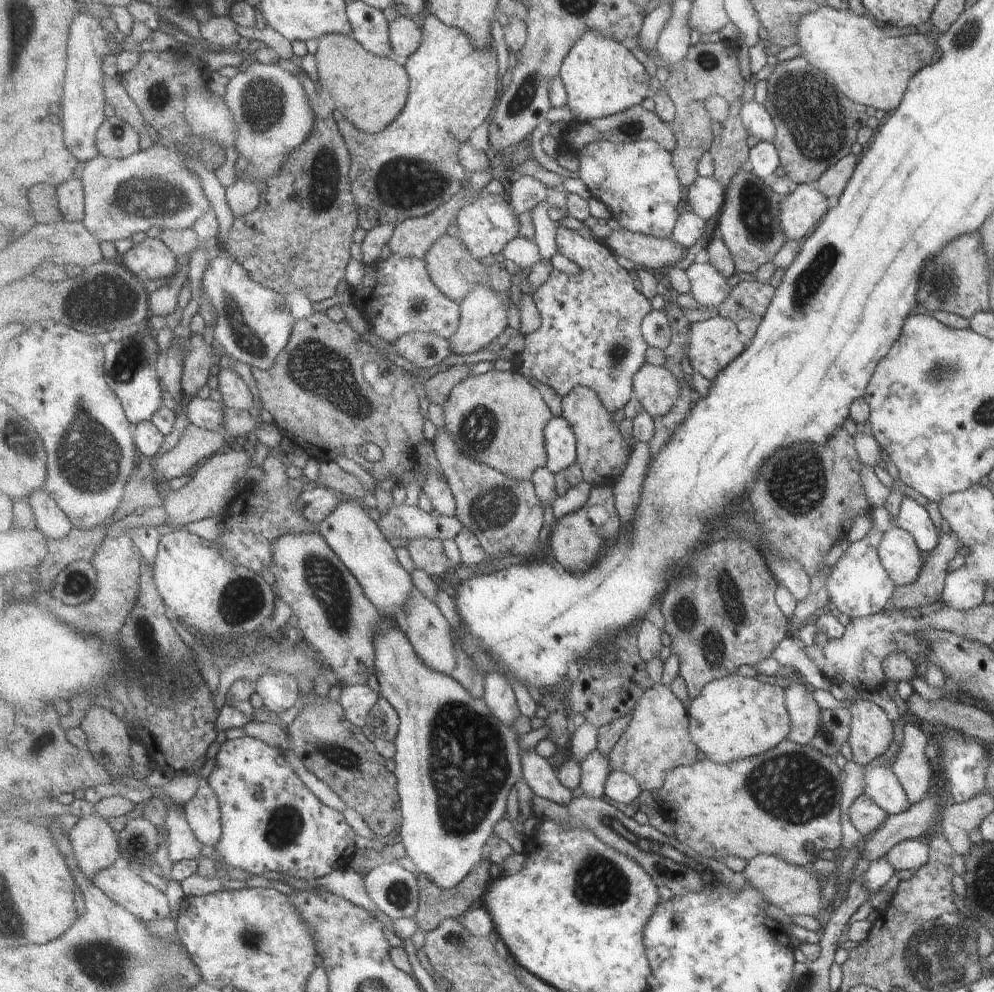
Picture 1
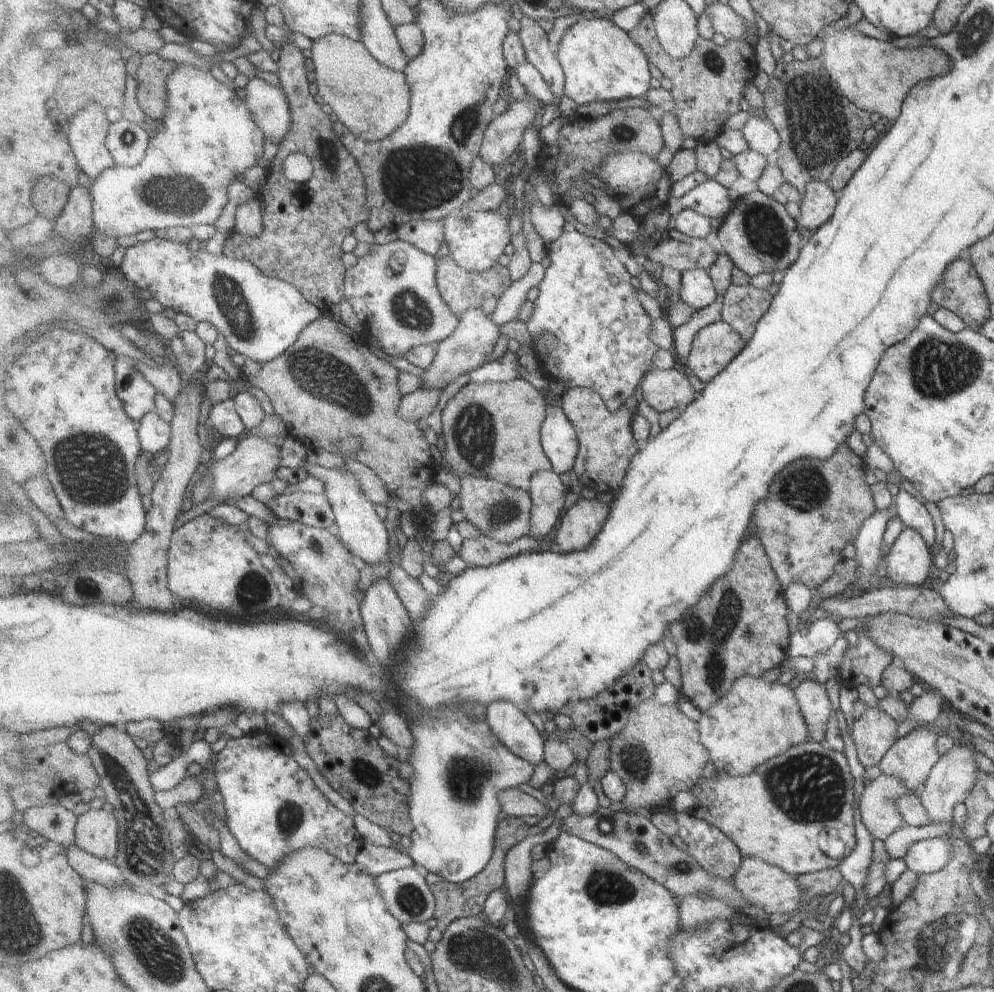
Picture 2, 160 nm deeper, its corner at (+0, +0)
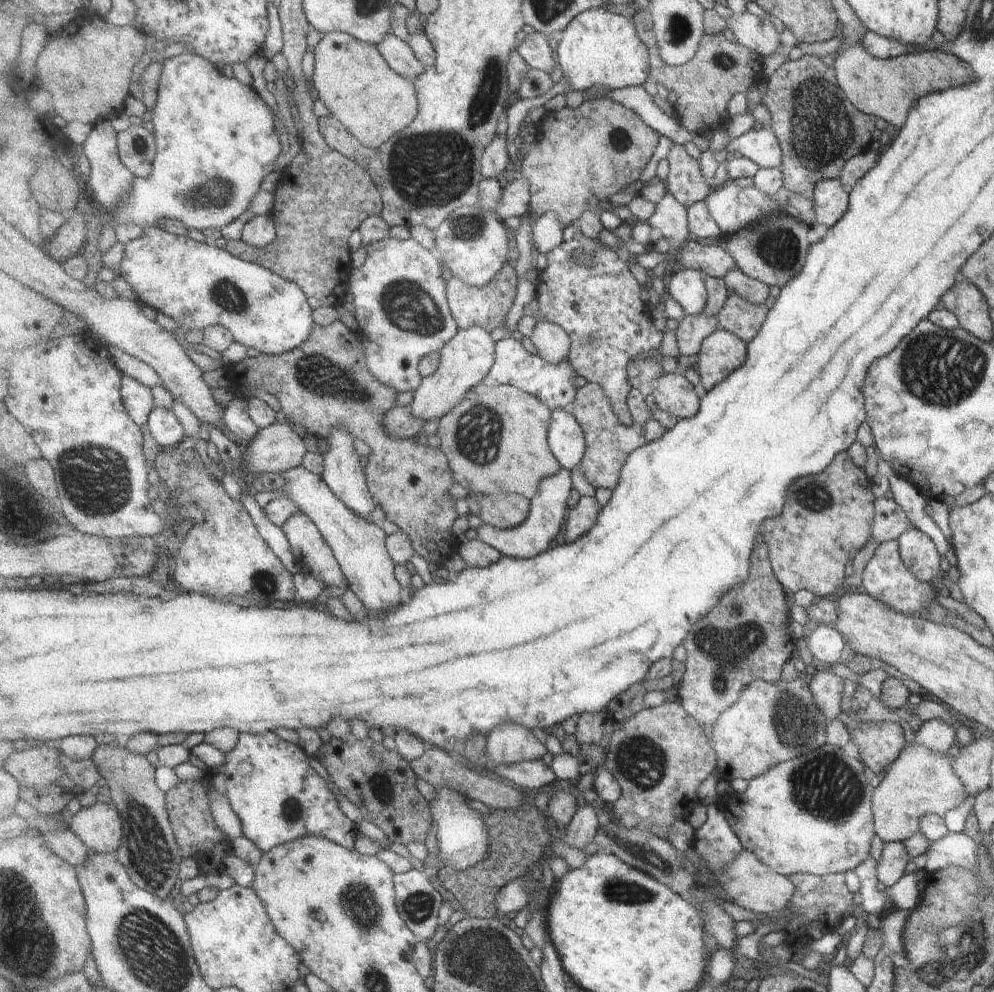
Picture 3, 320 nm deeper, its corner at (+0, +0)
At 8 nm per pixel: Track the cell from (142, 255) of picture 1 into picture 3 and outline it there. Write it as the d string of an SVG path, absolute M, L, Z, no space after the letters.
M159 225L144 229L143 234L139 238L126 243L125 258L122 260L122 277L133 288L134 292L137 294L138 301L141 301L142 305L151 306L157 312L171 317L183 330L186 331L197 328L197 330L204 331L207 327L221 325L231 330L236 343L241 343L247 349L255 348L260 353L268 355L280 355L299 348L309 340L312 330L316 325L315 320L313 320L313 305L309 302L309 297L306 295L306 292L296 282L279 276L274 271L270 271L267 267L262 267L259 263L244 261L234 254L231 254L231 251L227 249L199 242L189 235L185 236L170 233L167 229L161 228Z

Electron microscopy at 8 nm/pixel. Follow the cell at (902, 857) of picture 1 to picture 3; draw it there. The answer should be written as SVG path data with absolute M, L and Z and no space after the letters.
M949 831L926 848L923 870L927 875L951 865L971 870L978 864L978 846L969 835Z

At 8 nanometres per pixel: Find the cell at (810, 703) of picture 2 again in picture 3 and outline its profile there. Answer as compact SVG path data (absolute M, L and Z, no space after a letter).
M827 668L809 671L809 674L811 675L810 693L814 697L814 702L822 711L822 716L832 721L840 713L839 700L843 681Z

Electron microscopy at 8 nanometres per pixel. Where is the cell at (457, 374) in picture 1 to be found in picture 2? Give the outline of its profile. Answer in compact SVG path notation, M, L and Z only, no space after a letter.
M424 387L413 394L402 397L402 404L399 405L399 416L415 423L429 418L439 404L441 390L441 388Z

